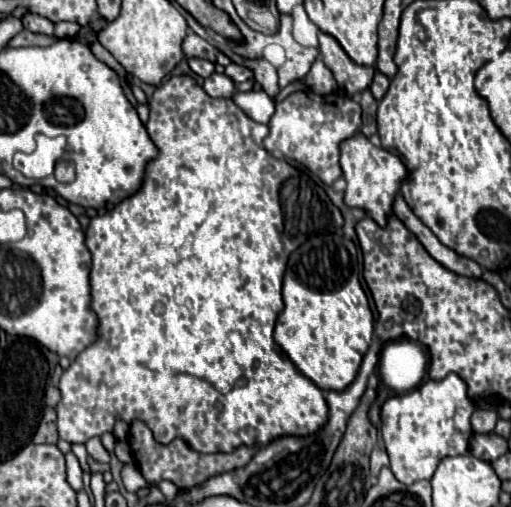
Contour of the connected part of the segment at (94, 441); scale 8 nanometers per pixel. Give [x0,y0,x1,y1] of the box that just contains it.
[85,436,111,462]

